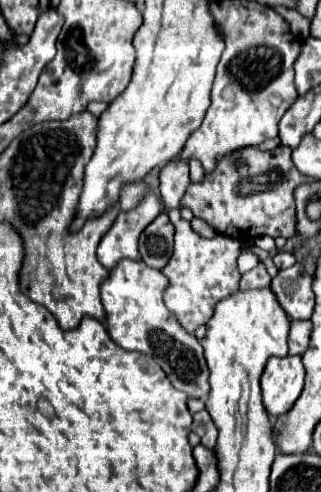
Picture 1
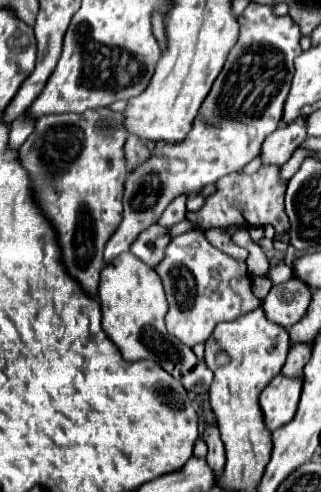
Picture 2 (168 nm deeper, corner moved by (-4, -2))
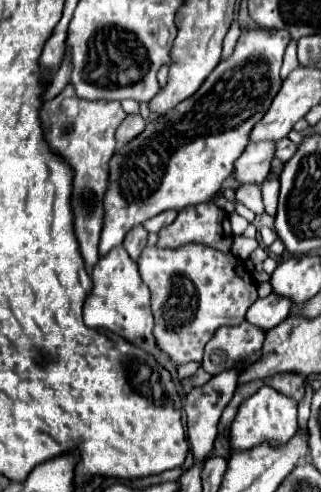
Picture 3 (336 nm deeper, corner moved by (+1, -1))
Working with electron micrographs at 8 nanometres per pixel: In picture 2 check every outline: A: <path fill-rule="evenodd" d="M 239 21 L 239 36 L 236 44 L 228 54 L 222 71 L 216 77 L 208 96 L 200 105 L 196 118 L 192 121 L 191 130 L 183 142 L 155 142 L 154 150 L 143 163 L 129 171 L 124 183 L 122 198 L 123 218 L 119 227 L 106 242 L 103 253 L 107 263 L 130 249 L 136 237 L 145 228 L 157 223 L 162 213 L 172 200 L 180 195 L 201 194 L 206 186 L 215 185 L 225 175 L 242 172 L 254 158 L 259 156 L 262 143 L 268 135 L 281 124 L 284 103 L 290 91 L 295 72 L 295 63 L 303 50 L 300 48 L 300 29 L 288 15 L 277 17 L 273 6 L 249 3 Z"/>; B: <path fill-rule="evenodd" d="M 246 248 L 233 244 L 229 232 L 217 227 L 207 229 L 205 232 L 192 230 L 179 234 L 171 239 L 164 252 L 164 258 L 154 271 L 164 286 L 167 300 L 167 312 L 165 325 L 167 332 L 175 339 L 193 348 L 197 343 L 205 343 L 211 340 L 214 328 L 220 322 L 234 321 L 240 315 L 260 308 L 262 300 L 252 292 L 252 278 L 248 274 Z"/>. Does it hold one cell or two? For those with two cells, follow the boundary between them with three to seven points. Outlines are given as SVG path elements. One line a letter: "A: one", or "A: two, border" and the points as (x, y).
A: one
B: two, border (203, 232), (205, 237), (217, 248), (238, 260), (244, 261)

